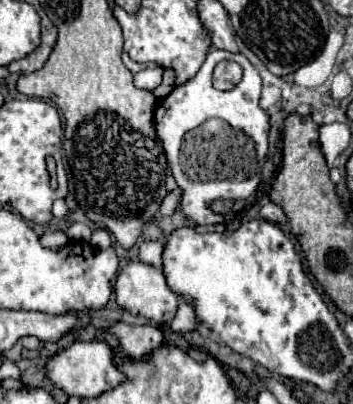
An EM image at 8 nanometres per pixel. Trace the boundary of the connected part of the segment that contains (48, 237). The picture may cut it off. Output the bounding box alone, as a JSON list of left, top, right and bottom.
[41,230,69,246]

